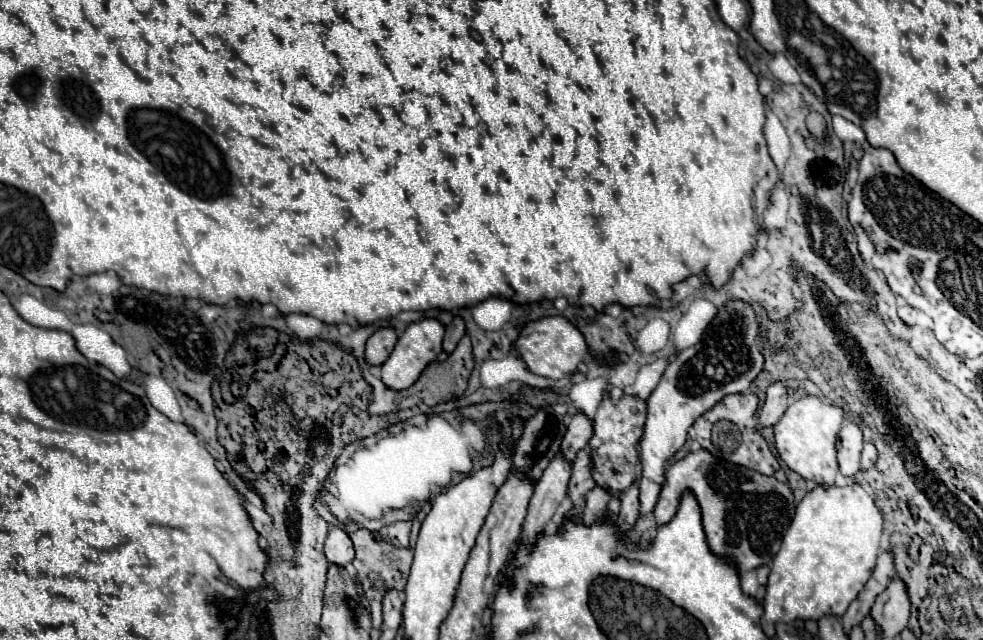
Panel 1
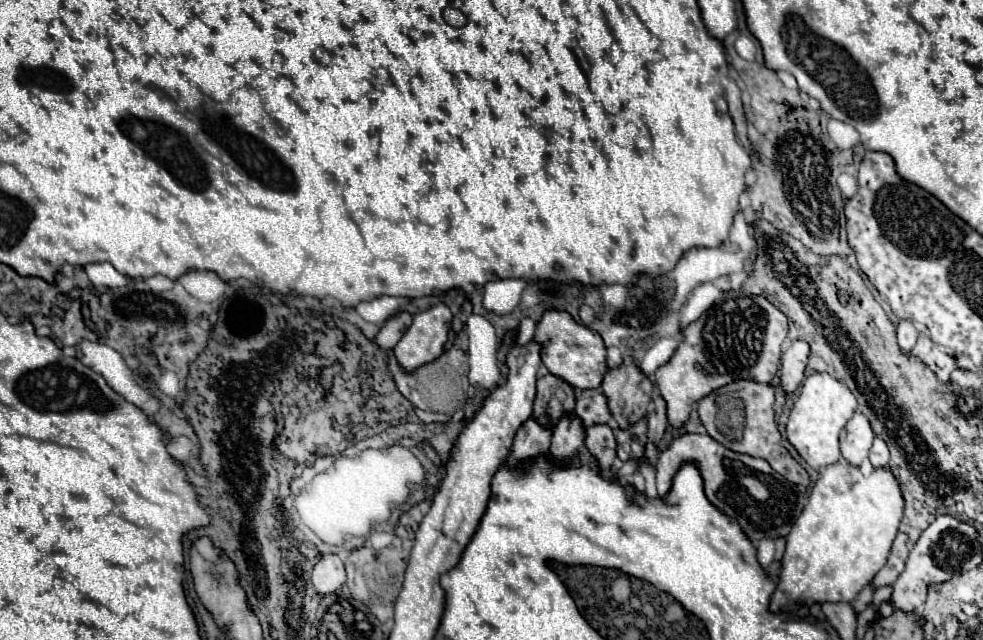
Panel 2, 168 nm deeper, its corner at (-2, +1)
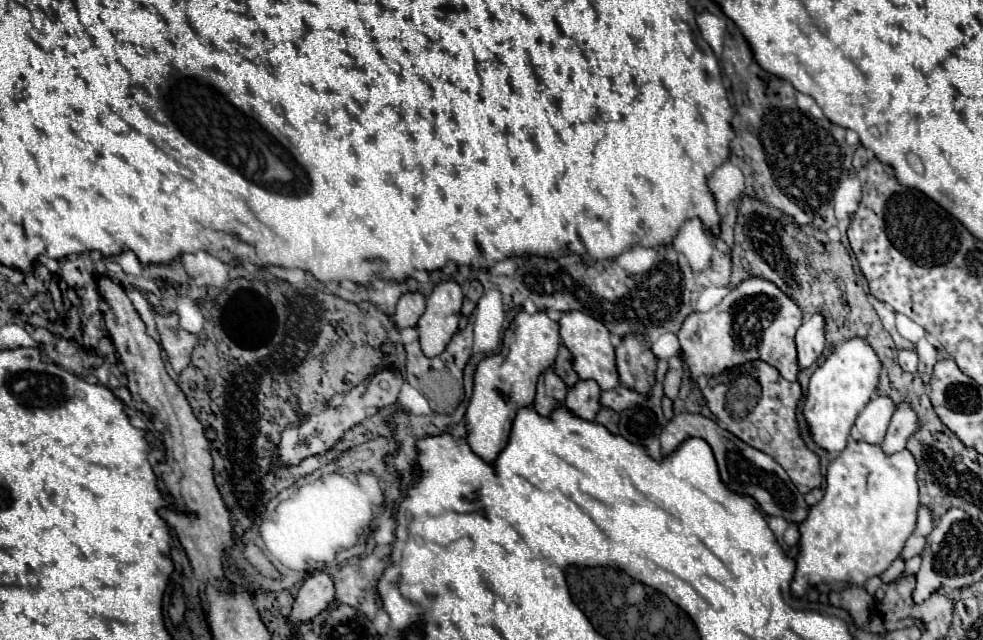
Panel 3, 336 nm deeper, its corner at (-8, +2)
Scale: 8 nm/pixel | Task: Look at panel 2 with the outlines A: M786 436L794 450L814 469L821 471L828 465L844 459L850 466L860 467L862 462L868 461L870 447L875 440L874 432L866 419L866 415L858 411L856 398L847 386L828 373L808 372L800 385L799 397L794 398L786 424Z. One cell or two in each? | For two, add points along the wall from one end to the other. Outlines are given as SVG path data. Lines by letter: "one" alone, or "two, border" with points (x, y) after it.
A: two, border (857, 409), (843, 426), (838, 437), (841, 458)

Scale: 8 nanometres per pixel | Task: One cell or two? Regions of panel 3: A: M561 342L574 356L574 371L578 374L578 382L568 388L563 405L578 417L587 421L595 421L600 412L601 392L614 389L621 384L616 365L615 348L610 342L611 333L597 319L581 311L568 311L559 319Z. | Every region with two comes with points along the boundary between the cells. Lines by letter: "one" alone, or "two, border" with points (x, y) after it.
A: two, border (579, 380), (591, 378), (597, 383), (601, 391)

